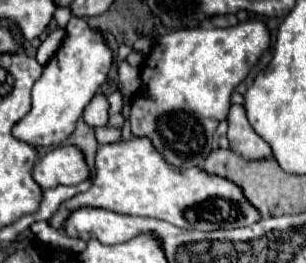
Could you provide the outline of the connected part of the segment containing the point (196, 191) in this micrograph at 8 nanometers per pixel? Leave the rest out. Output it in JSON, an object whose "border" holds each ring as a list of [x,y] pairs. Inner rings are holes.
{"border":[[[131,137],[127,141],[117,141],[117,143],[109,143],[109,145],[101,145],[95,157],[95,165],[97,165],[97,175],[93,179],[91,189],[87,189],[85,193],[77,193],[73,199],[65,201],[61,205],[61,209],[49,219],[49,225],[53,229],[61,231],[61,221],[65,221],[65,217],[79,207],[101,207],[101,209],[109,209],[109,211],[117,211],[123,215],[139,215],[139,217],[153,217],[153,219],[161,219],[167,221],[171,225],[183,227],[183,229],[197,229],[197,231],[217,231],[217,229],[239,229],[239,227],[249,227],[257,221],[261,221],[261,213],[245,199],[241,187],[225,177],[219,175],[211,175],[199,167],[189,167],[189,169],[181,169],[181,167],[173,167],[165,161],[165,157],[155,149],[155,145],[151,143],[149,137]]]}

